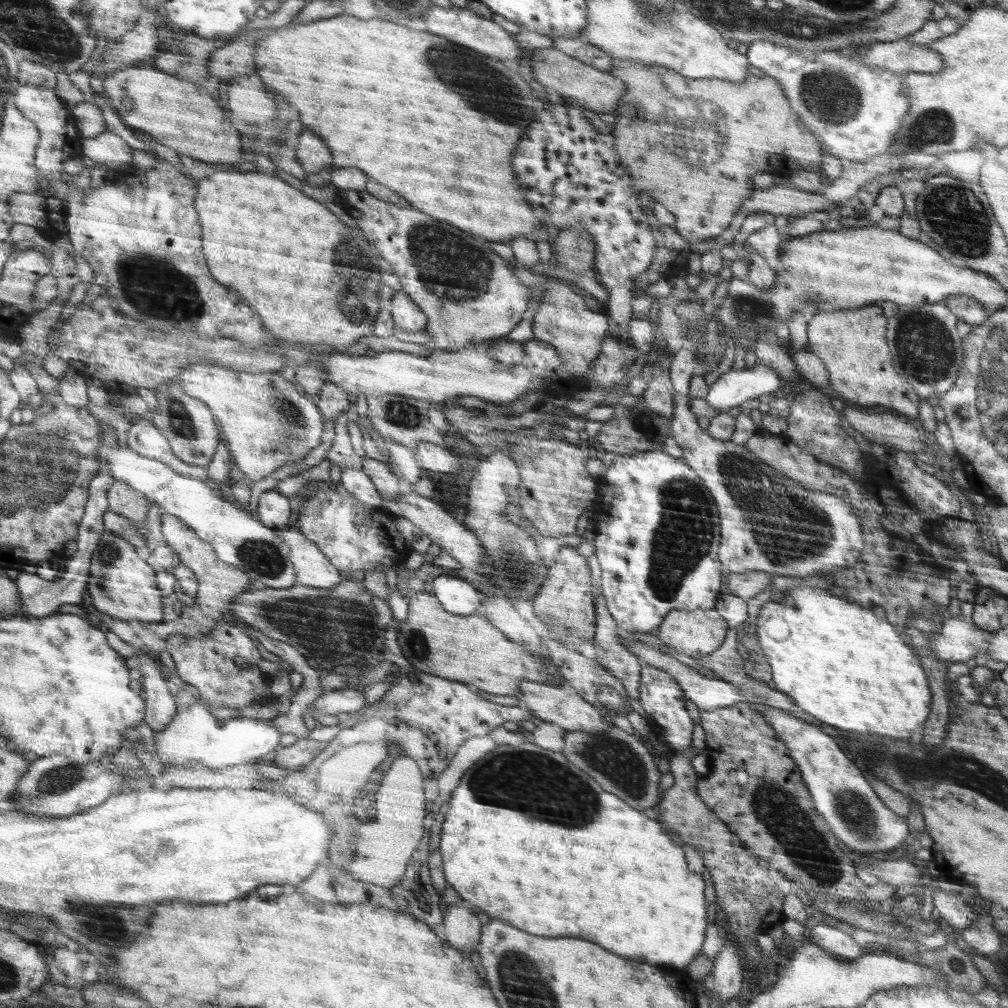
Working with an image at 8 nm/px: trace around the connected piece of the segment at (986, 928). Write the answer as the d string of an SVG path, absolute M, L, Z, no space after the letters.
M980 914L978 921L963 930L964 944L977 949L983 956L989 956L998 952L1002 946L1002 934L996 930L994 919L991 915Z

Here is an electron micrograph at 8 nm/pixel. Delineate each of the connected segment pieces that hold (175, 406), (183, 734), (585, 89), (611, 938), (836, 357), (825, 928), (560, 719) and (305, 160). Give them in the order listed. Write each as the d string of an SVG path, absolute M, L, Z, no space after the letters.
M168 381L155 391L159 405L150 414L152 421L169 437L174 452L183 461L196 466L208 466L214 460L220 441L224 439L213 408L203 400L188 394L182 382Z
M194 703L181 707L172 723L155 734L157 756L164 762L174 765L202 764L215 771L223 771L229 766L258 762L271 750L280 747L279 722L265 719L236 717L220 719L216 713L210 712L204 704Z
M538 48L533 50L532 74L544 87L558 98L567 96L577 101L578 107L593 111L596 114L617 114L618 105L629 87L617 77L587 66L587 64L559 52L556 48Z
M526 742L524 746L497 745L496 750L488 752L484 758L480 758L472 768L464 772L464 776L460 778L460 784L452 792L452 798L448 803L450 810L442 823L439 846L445 879L462 899L474 906L480 906L488 916L506 920L510 924L518 924L518 928L526 928L526 932L534 932L538 936L580 936L584 940L594 940L596 944L602 944L602 948L610 948L610 952L618 952L618 956L640 958L650 964L660 964L660 966L664 964L680 971L700 953L700 948L704 944L704 934L708 928L702 874L694 874L688 870L682 848L670 840L670 836L666 834L660 822L650 820L640 810L630 808L614 794L602 792L602 788L588 774L584 772L570 774L570 762L562 754L556 754L556 752L552 754L550 750L544 750L532 742Z
M880 306L816 312L807 325L807 347L824 361L832 395L861 405L886 406L918 423L916 392L892 368L892 356L886 344L886 324L888 320L882 316Z
M816 922L816 928L808 928L807 940L825 948L826 951L842 960L854 960L868 953L866 949L860 947L852 936L840 931L825 922Z
M524 680L520 684L521 694L517 697L532 710L532 719L535 721L548 721L554 723L565 731L598 732L604 734L610 723L602 717L602 711L598 706L586 702L580 695L568 688L554 686L552 684L542 684L540 682Z
M300 132L295 142L295 153L311 181L316 181L320 171L332 162L328 146L312 132Z

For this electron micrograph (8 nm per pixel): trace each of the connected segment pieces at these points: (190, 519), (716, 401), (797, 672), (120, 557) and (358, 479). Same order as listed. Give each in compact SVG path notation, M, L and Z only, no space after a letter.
M102 442L98 457L102 469L110 467L117 481L130 483L137 491L148 497L152 503L162 506L164 512L174 514L191 528L194 528L203 540L208 540L217 554L227 564L240 567L248 573L250 580L259 586L274 589L293 588L296 583L296 570L290 561L290 548L276 534L276 529L257 520L255 514L248 512L233 498L224 498L205 480L188 476L174 470L169 464L144 456L132 447L114 448Z
M758 360L752 368L730 369L722 374L712 385L709 386L708 394L705 396L706 402L715 410L720 409L722 412L728 412L730 408L739 406L750 399L760 399L769 393L777 391L784 383L778 371L774 367Z
M800 587L788 590L784 593L784 599L776 602L776 598L772 597L767 603L762 605L759 616L757 617L757 640L768 659L770 667L772 667L772 687L780 692L784 692L790 696L798 707L802 708L817 718L826 722L830 726L836 726L844 732L854 732L854 734L866 734L866 736L886 736L890 740L910 740L910 736L914 734L914 730L920 728L920 724L924 724L924 720L930 716L930 702L932 702L932 692L928 685L928 677L926 671L920 666L918 658L912 654L912 650L900 640L900 636L896 634L894 626L887 618L876 618L874 612L864 605L856 604L853 601L846 601L827 593L820 588Z
M108 531L104 534L91 563L90 592L102 612L124 621L162 622L166 620L166 598L157 579L157 569L140 558L134 544Z
M343 468L339 484L344 486L352 496L361 500L362 504L387 510L387 508L383 508L385 498L378 492L377 485L364 471Z

